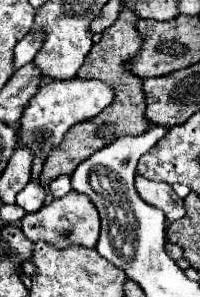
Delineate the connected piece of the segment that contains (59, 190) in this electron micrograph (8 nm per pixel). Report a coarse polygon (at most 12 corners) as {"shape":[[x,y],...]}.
{"shape":[[59,175],[49,183],[55,199],[71,191],[69,175]]}

